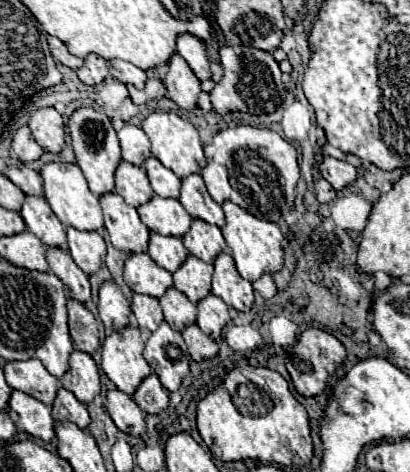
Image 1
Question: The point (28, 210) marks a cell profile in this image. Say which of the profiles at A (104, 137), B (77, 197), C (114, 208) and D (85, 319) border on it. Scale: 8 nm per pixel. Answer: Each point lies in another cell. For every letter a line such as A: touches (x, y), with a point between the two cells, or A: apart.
A: apart
B: touches (53, 211)
C: apart
D: apart

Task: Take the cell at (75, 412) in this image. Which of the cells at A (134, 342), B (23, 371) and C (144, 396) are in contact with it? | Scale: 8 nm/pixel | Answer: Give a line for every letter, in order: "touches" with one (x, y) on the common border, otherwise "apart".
A: apart
B: touches (55, 396)
C: apart

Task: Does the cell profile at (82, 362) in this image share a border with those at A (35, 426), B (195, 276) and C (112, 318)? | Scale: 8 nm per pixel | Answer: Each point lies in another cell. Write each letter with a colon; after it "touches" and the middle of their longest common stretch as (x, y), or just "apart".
A: apart
B: apart
C: apart

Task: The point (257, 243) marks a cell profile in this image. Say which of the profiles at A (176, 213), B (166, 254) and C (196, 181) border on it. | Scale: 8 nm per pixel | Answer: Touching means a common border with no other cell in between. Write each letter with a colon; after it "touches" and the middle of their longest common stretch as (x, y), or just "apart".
A: apart
B: apart
C: touches (224, 216)

